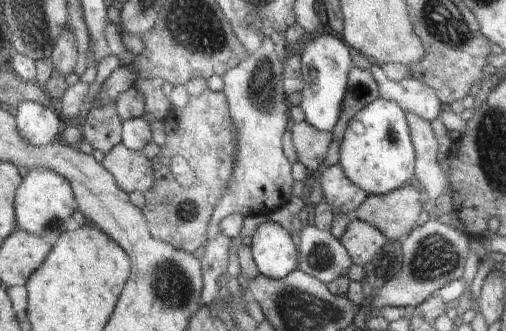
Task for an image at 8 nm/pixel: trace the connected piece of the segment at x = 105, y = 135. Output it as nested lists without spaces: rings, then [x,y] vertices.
[[[114,105],[90,108],[90,112],[80,125],[82,138],[88,140],[90,146],[106,154],[123,141],[124,120],[118,116]]]

